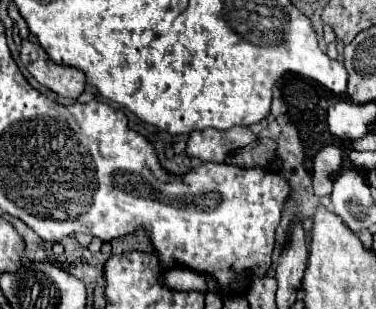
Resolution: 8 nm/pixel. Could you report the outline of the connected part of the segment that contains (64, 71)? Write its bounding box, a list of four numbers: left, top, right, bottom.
[20,41,86,99]

